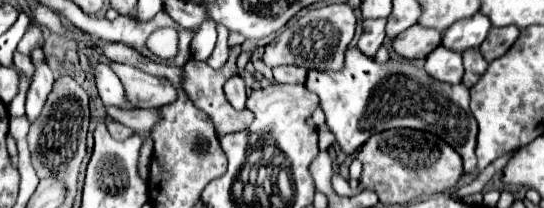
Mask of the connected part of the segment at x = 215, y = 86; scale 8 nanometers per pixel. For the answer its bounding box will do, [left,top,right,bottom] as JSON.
[182,47,252,137]

